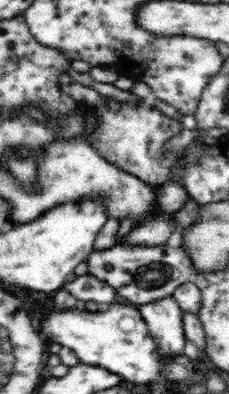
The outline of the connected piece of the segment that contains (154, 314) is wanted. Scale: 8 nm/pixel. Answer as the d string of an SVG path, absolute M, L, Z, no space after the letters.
M165 298L137 306L150 336L160 348L163 361L172 361L184 354L184 311L173 298Z

